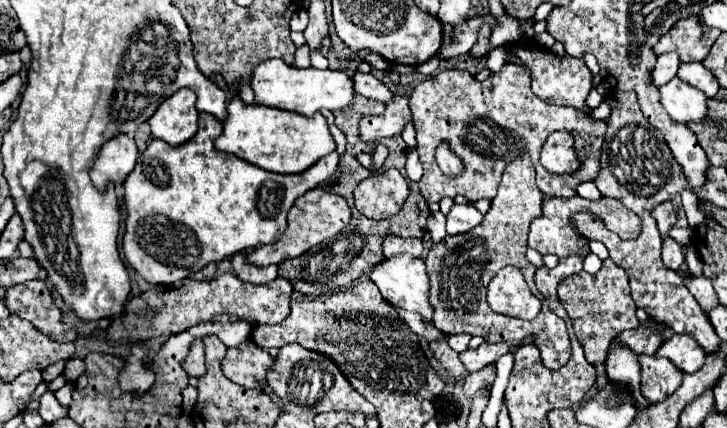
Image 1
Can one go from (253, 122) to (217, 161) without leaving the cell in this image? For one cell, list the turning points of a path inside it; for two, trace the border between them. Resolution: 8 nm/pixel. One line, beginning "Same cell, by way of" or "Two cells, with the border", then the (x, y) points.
Two cells, with the border (222, 121), (223, 134), (214, 143), (217, 150), (235, 155), (237, 158), (242, 158), (263, 170), (280, 174)

